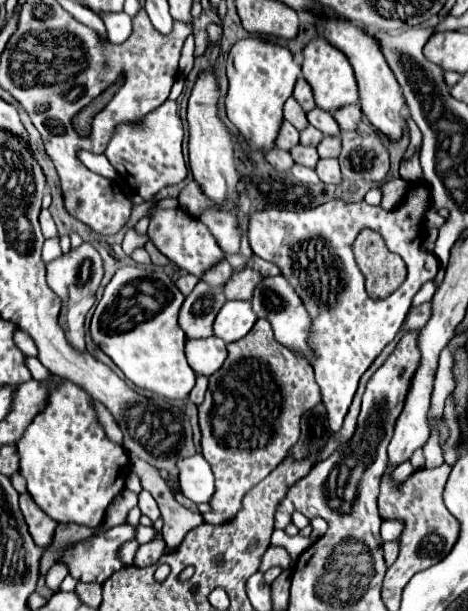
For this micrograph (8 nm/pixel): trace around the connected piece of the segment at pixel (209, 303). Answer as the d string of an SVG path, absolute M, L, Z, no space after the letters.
M199 281L195 289L185 297L179 311L179 325L185 331L187 339L203 339L213 335L211 325L223 303L225 295L219 289L207 285L205 281Z

